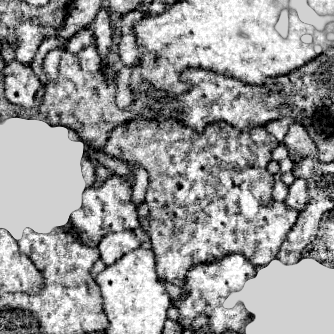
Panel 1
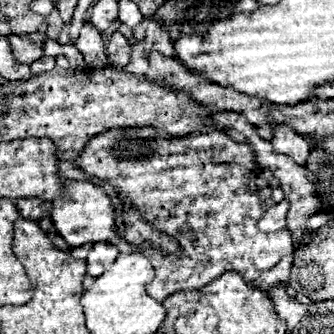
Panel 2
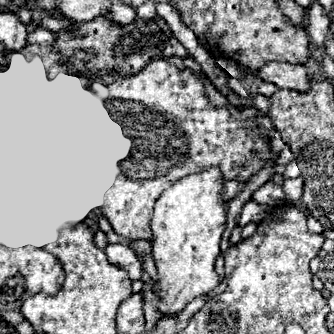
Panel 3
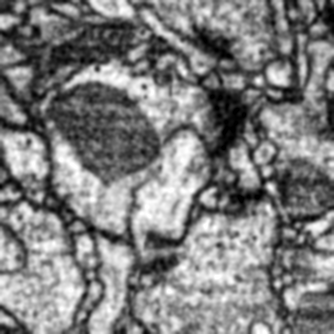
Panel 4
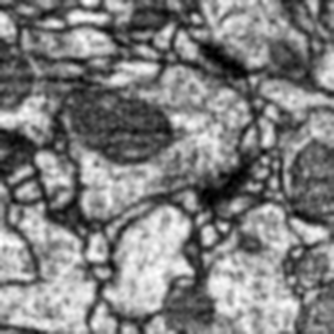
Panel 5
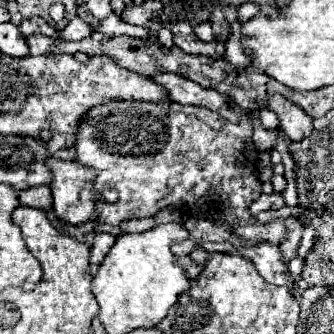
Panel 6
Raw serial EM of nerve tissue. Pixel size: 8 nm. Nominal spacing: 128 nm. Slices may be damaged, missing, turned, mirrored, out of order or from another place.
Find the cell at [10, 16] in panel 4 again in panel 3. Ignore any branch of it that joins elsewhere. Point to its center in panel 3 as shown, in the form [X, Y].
[40, 37]

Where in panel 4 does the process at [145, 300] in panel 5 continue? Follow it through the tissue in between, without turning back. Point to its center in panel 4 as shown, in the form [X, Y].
[168, 181]

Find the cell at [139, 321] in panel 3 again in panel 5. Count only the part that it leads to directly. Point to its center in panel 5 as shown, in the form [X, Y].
[103, 323]

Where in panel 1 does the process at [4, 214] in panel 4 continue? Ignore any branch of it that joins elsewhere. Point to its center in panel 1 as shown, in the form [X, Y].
[69, 308]

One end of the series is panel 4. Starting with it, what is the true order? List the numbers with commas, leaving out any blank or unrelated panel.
4, 3, 5, 6, 2, 1

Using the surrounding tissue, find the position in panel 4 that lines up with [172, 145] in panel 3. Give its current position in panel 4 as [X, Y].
[148, 142]

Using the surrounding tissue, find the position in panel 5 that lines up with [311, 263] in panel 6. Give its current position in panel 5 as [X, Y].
[307, 263]

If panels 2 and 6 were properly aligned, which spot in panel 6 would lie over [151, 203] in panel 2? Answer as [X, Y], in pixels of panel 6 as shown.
[159, 189]

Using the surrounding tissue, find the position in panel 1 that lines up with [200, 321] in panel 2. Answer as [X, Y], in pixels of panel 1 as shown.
[210, 306]

